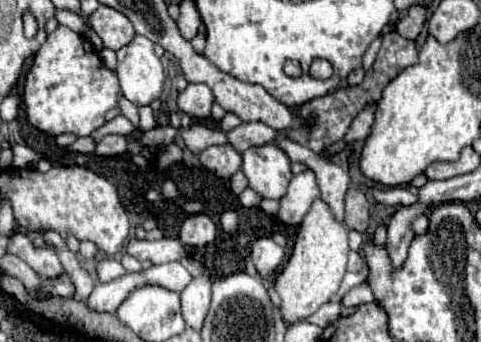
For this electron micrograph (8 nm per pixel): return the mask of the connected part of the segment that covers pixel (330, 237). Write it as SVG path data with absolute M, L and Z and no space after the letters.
M317 198L299 224L289 262L275 280L275 290L281 296L281 314L285 324L295 324L311 316L319 310L319 306L327 304L337 294L345 276L347 256L347 226L335 218L331 208L321 198Z

